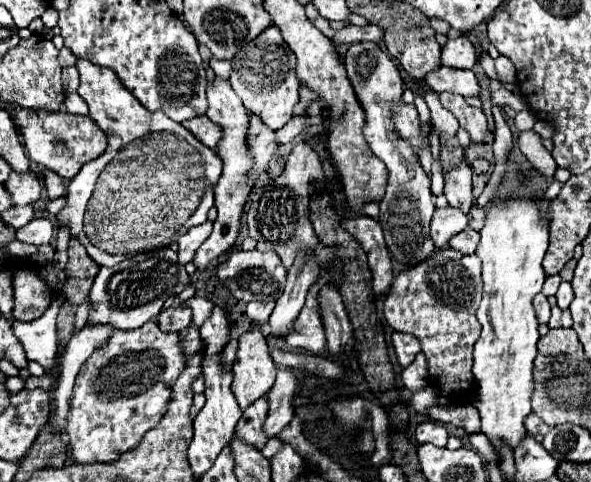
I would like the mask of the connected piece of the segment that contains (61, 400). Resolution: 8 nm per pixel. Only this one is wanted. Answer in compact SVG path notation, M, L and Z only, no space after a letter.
M85 325L77 335L69 339L67 351L61 355L61 375L59 375L59 385L55 389L55 413L51 419L51 425L55 431L65 429L69 397L81 365L99 345L107 341L107 337L113 331L115 329L107 329L107 325L95 325L95 329L91 329L91 325Z

